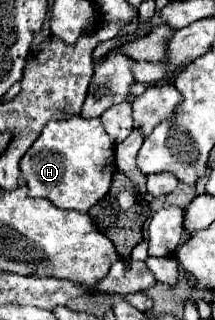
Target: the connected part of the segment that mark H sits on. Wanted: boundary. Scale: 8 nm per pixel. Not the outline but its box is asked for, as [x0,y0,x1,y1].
[20,115,116,211]

